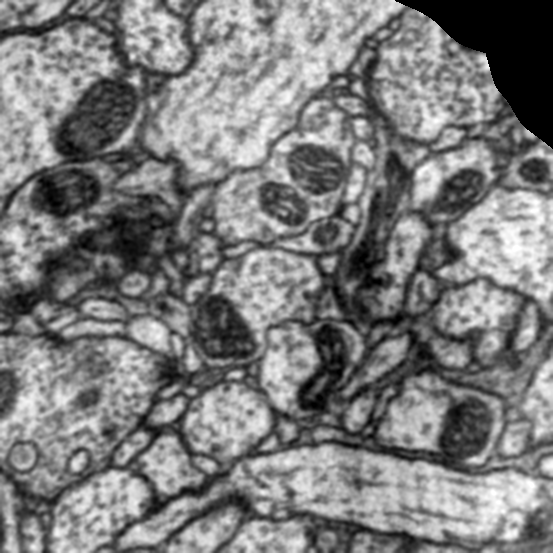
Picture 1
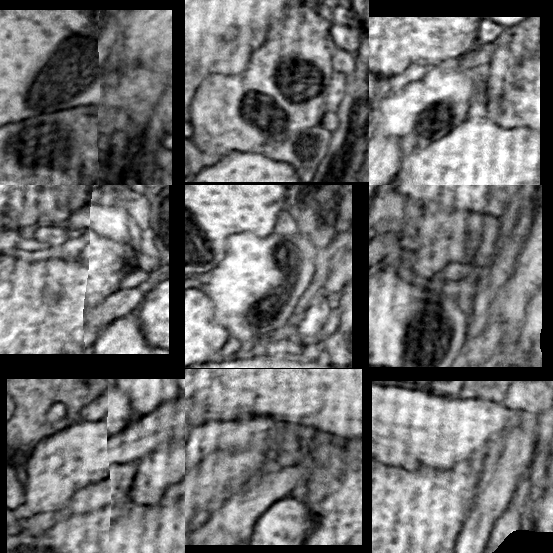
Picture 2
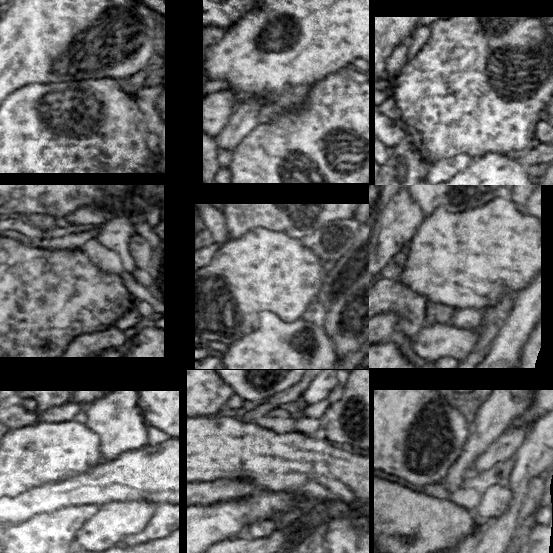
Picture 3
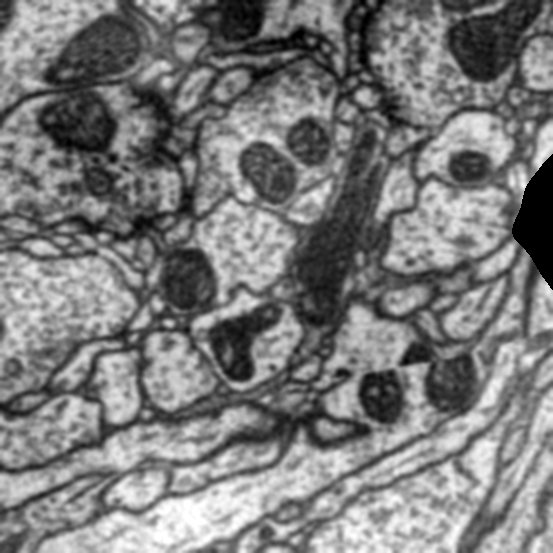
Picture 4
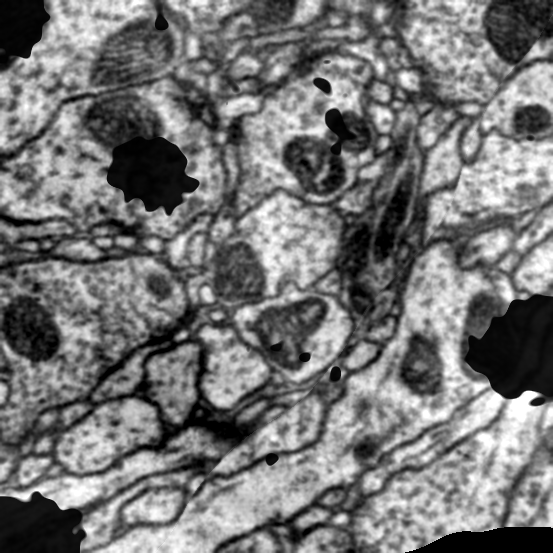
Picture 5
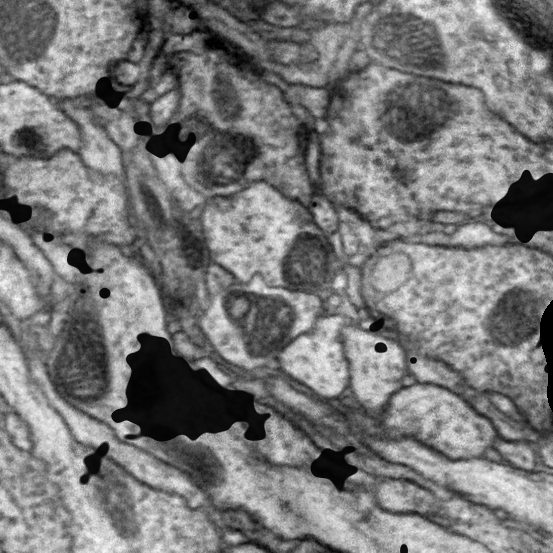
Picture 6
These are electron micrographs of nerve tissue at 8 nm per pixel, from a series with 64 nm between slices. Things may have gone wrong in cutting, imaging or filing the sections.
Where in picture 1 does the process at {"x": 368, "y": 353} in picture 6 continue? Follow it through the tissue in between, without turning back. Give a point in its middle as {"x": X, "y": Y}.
{"x": 166, "y": 464}

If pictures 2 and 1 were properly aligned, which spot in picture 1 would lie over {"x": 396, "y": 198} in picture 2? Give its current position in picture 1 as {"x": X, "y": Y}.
{"x": 431, "y": 285}

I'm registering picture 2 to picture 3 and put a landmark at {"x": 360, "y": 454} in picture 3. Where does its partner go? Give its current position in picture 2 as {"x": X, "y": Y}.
{"x": 385, "y": 388}

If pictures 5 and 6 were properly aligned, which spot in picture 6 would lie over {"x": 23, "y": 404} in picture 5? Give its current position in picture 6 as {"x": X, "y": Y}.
{"x": 527, "y": 389}

